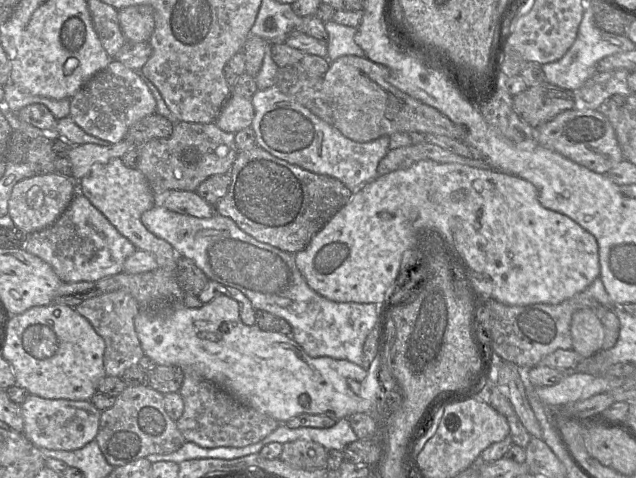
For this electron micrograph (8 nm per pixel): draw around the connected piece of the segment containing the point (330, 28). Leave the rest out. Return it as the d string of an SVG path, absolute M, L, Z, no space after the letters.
M333 21L324 22L324 27L328 34L327 59L330 63L342 56L365 56L364 51L354 41L357 28Z

